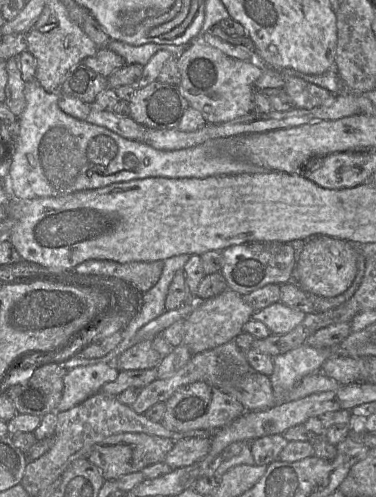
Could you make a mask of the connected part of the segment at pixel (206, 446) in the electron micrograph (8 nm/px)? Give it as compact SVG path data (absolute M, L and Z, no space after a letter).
M192 437L174 442L174 447L167 453L164 462L173 469L190 466L203 459L209 452L211 439Z

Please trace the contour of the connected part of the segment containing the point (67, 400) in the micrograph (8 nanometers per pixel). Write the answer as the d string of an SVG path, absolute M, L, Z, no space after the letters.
M98 363L78 366L67 371L57 412L66 411L99 392L103 385L115 381L119 370L114 364Z

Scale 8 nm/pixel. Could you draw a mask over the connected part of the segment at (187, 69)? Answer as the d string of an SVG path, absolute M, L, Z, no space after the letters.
M203 41L194 42L176 59L181 74L179 90L207 123L228 122L254 111L254 83L263 73L263 61L253 64L234 59Z

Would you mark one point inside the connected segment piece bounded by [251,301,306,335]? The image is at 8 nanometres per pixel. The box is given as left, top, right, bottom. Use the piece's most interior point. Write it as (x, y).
(280, 319)

